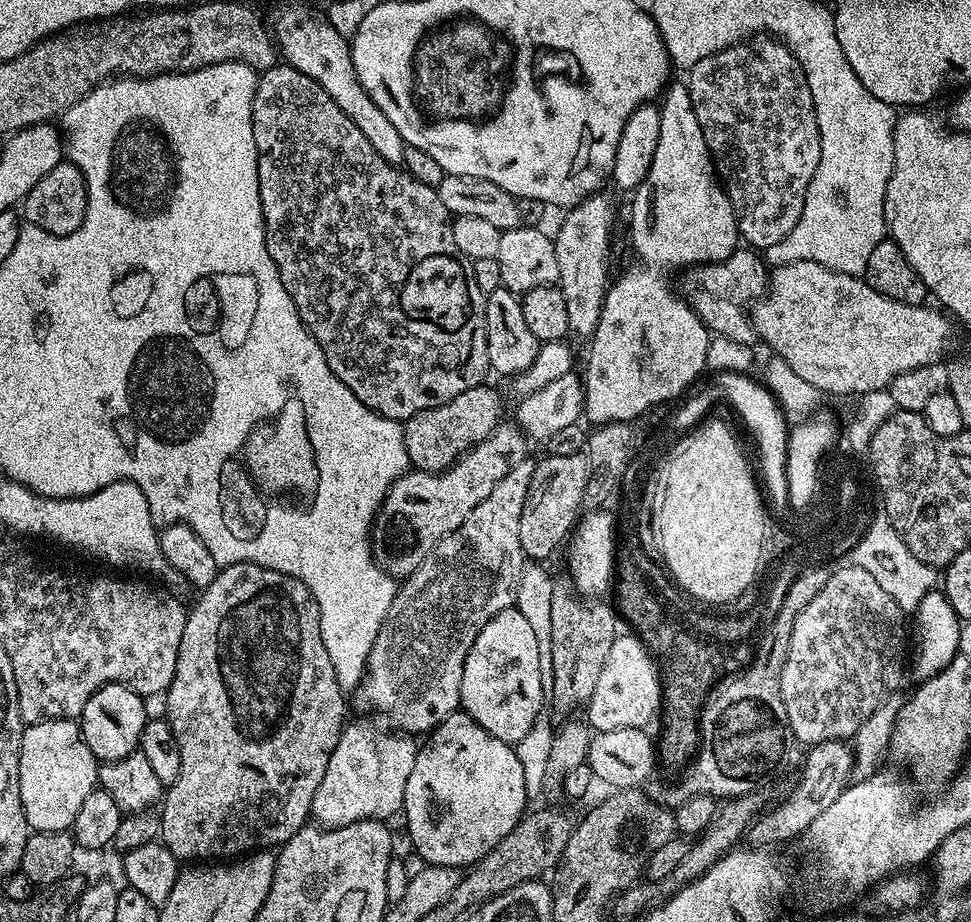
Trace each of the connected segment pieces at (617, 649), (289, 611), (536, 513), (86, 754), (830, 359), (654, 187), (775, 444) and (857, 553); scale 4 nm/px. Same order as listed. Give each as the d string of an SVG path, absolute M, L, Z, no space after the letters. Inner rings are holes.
M635 634L617 635L614 646L610 650L610 658L602 670L602 678L598 678L596 692L586 705L587 723L596 732L609 732L610 730L622 730L623 728L647 729L652 715L659 713L662 708L662 673L655 660L652 659L644 643Z
M232 562L221 567L216 573L214 582L210 582L210 586L203 588L197 596L200 597L197 598L196 605L190 608L188 621L182 630L182 642L178 646L178 662L172 684L167 691L166 719L178 742L178 754L182 758L182 766L178 778L167 785L162 796L162 807L158 812L159 839L165 848L174 853L177 861L220 862L225 858L236 858L241 854L272 850L282 846L309 823L314 796L322 786L326 766L330 766L330 754L334 754L334 746L338 746L340 732L346 723L344 717L346 692L340 687L338 678L334 674L334 665L330 663L330 654L326 654L326 646L322 642L320 611L316 597L310 594L307 584L298 582L298 578L278 568L263 568L259 562L253 564Z
M551 454L545 455L545 460L542 459L537 463L536 470L534 472L534 478L530 482L530 490L528 491L528 497L522 508L522 527L521 527L521 537L522 537L522 550L524 551L525 557L532 562L544 562L547 561L547 556L552 556L556 551L561 548L562 545L571 537L577 523L578 523L578 513L581 511L582 505L585 503L585 492L588 488L588 479L590 477L590 465L583 455L578 456L553 456Z
M43 720L41 724L29 724L24 729L18 758L18 786L22 798L22 810L33 833L67 832L78 818L82 804L98 788L98 761L86 746L84 735L76 720Z
M807 260L779 265L771 273L766 295L756 301L750 315L757 337L765 340L768 348L784 359L803 381L816 388L817 393L848 396L851 392L863 394L887 389L898 374L913 372L915 368L941 359L940 355L947 350L948 339L952 336L953 321L943 311L928 307L898 302L883 296L863 279Z
M669 83L662 93L659 101L660 125L658 126L658 150L654 150L654 162L650 162L650 170L646 178L631 193L632 196L632 221L629 222L628 236L632 239L632 252L636 255L636 265L628 268L620 277L613 279L608 286L608 293L604 296L602 314L598 318L596 332L590 337L592 344L588 348L588 369L582 372L584 381L584 416L592 419L593 425L618 424L621 422L632 422L643 417L642 410L636 410L636 398L640 398L640 368L644 368L644 362L654 362L660 360L660 348L688 348L688 340L709 340L710 333L700 319L694 314L694 310L679 295L672 293L672 271L675 268L687 270L695 268L698 264L717 264L720 260L730 258L730 254L738 247L738 233L736 231L736 215L732 209L732 203L724 190L724 185L720 183L715 167L712 163L712 155L708 153L706 138L702 134L702 126L698 126L698 114L694 114L694 102L688 93L687 83Z
M728 374L724 388L728 388L728 396L735 408L735 415L752 431L754 445L758 453L758 472L760 476L768 477L772 491L772 499L780 500L783 488L788 480L788 434L790 424L785 419L783 410L777 404L775 397L748 374Z
M883 514L873 515L864 536L851 550L850 564L851 567L866 570L866 574L870 574L874 582L878 582L878 586L882 586L882 590L886 590L886 594L890 594L890 598L898 602L905 614L915 613L922 598L926 598L926 594L933 591L938 584L937 569L910 554L910 546L906 546L891 520Z

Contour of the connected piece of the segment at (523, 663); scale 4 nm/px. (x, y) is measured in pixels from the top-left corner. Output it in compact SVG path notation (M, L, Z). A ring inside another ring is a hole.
M510 607L502 610L492 620L488 620L486 626L478 634L478 638L474 642L474 646L468 651L466 666L462 674L462 690L460 691L460 708L473 716L477 722L482 725L487 732L494 734L494 738L498 738L502 742L510 745L519 744L522 738L526 738L526 734L530 734L530 730L536 724L537 720L541 719L543 708L546 708L546 690L542 686L542 674L538 674L538 642L534 638L534 629L526 622L526 618L522 618L522 614L516 607Z

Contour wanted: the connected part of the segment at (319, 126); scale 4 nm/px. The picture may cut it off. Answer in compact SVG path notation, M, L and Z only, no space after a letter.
M280 62L276 67L259 73L252 103L252 125L258 158L258 194L264 219L266 250L270 250L270 258L274 258L282 286L286 286L298 310L302 327L308 331L309 336L316 339L318 346L322 346L322 354L326 354L326 362L330 362L330 370L338 374L340 383L346 385L364 407L385 416L389 422L406 421L422 410L442 406L450 402L450 398L458 398L458 394L485 383L489 379L487 376L490 376L484 309L486 293L478 290L478 282L474 282L472 261L454 243L450 213L446 206L442 206L436 189L418 182L403 167L386 162L386 158L382 158L382 154L370 146L362 130L358 130L358 126L354 126L354 122L342 114L338 102L326 94L320 83L289 64Z

